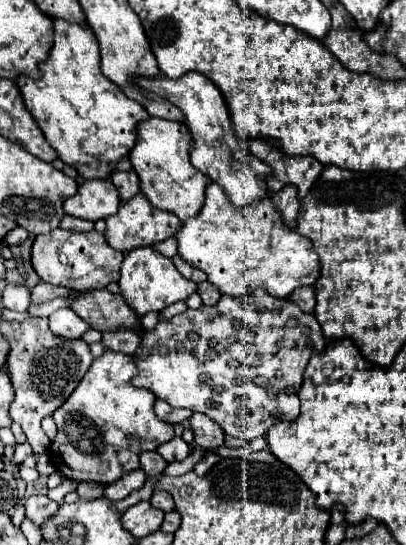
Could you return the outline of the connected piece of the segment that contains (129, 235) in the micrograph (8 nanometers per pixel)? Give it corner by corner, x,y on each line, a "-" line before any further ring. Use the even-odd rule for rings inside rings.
138,192
134,198
120,204
120,208
114,216
106,218
106,240
114,248
118,248
122,252
130,252
132,248
150,246
150,244
156,244
156,242
162,242
162,240
174,236
174,230
178,230
178,226
180,226
180,220
174,214
154,208
148,202
148,198
142,192

